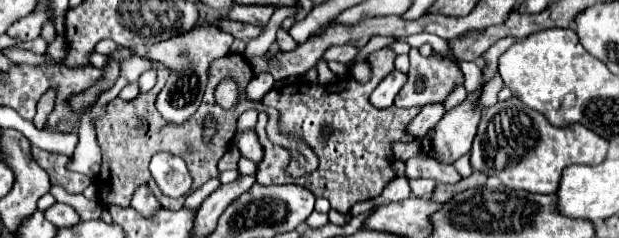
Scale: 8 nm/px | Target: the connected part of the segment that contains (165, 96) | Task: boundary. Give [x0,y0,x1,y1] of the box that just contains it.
[149,24,235,124]

